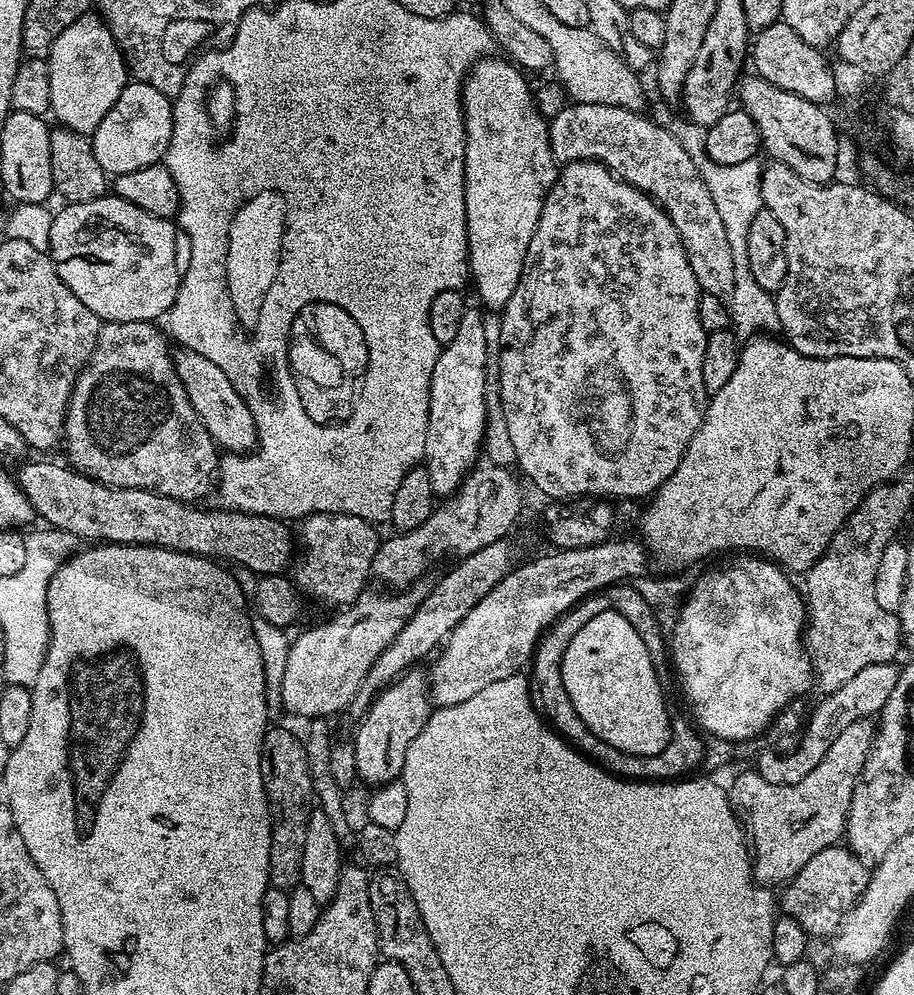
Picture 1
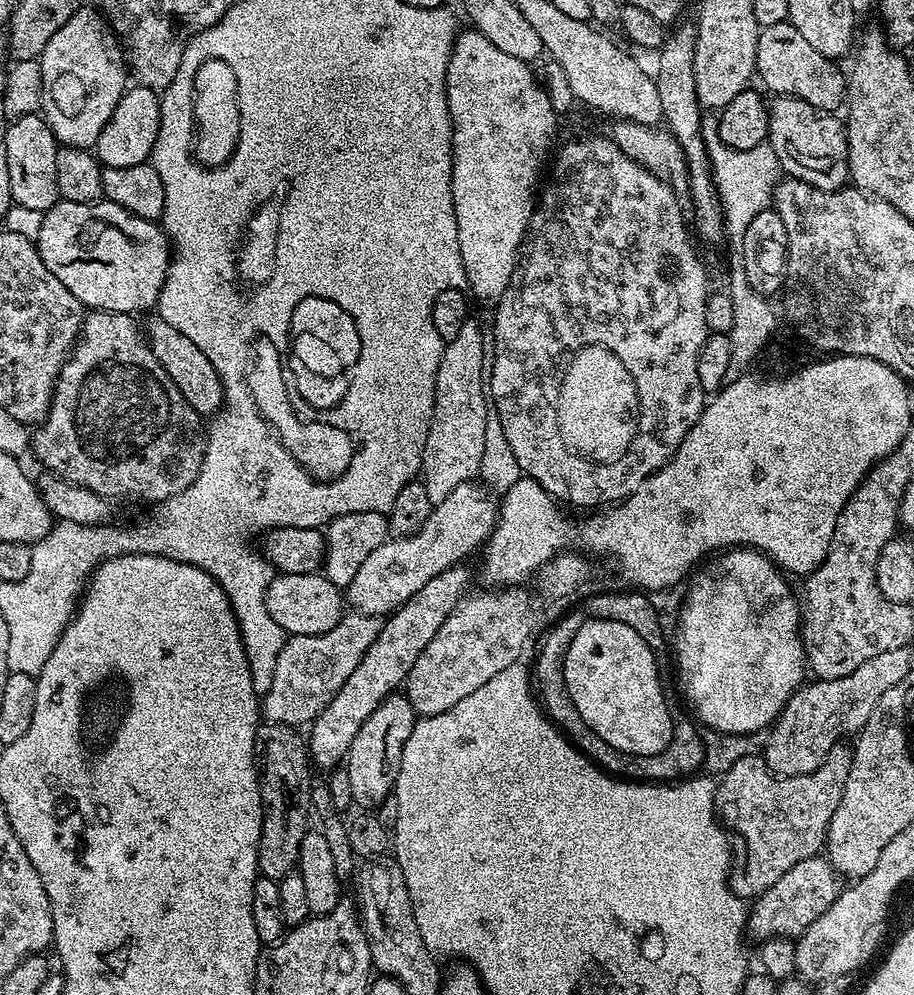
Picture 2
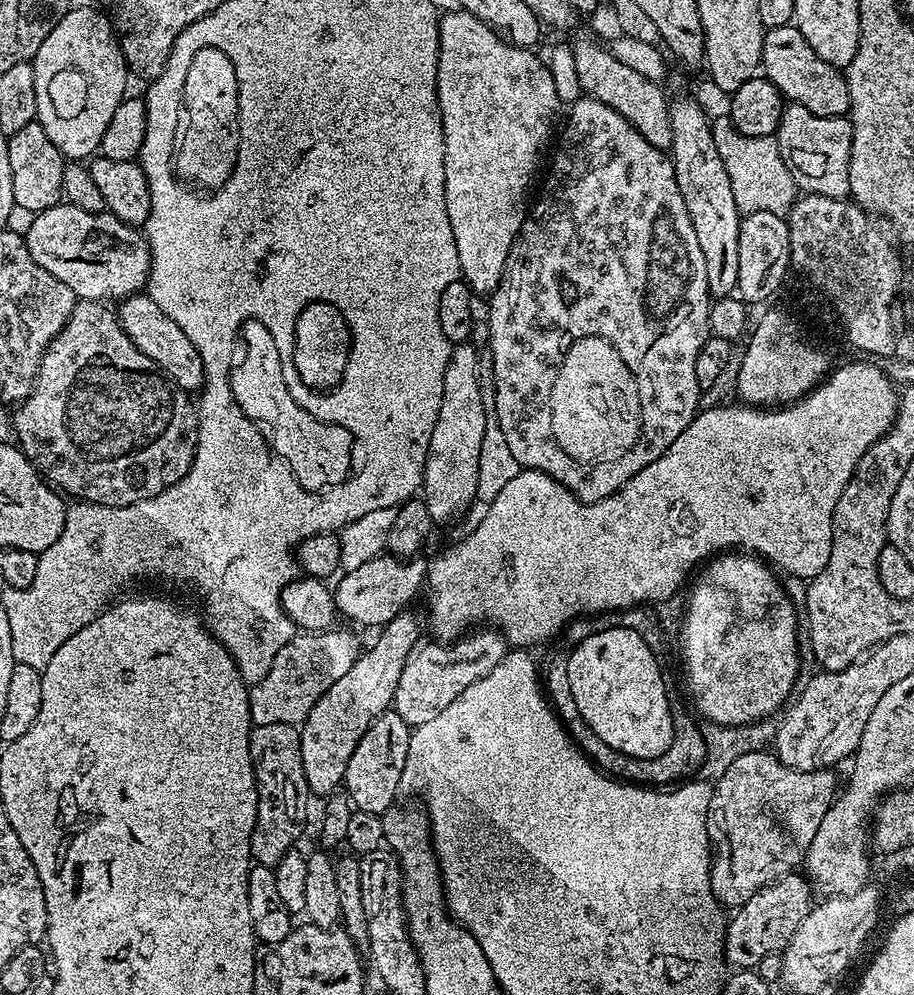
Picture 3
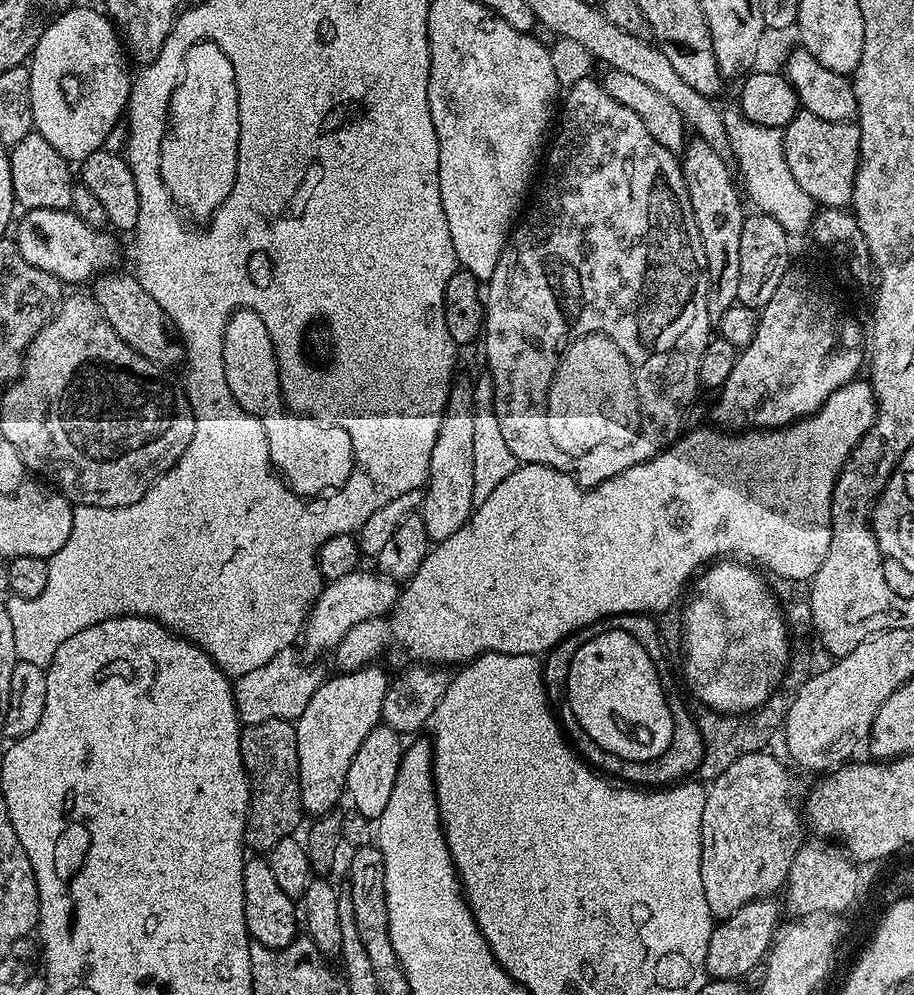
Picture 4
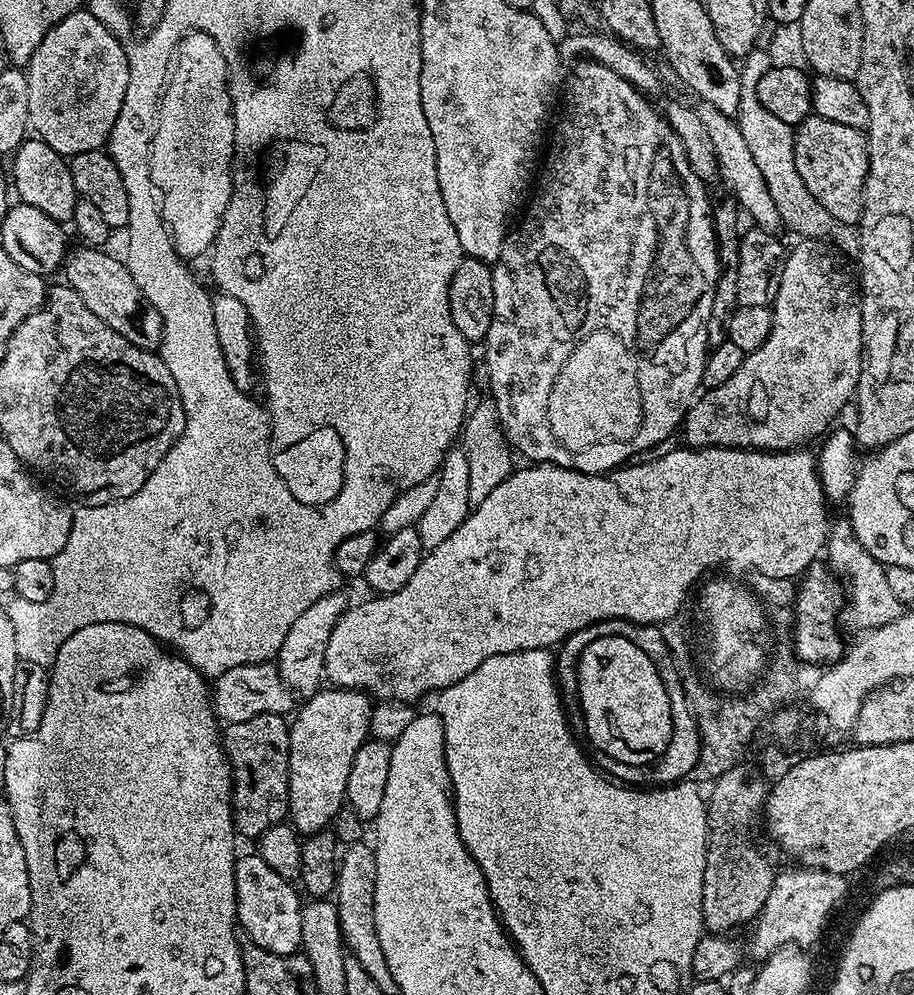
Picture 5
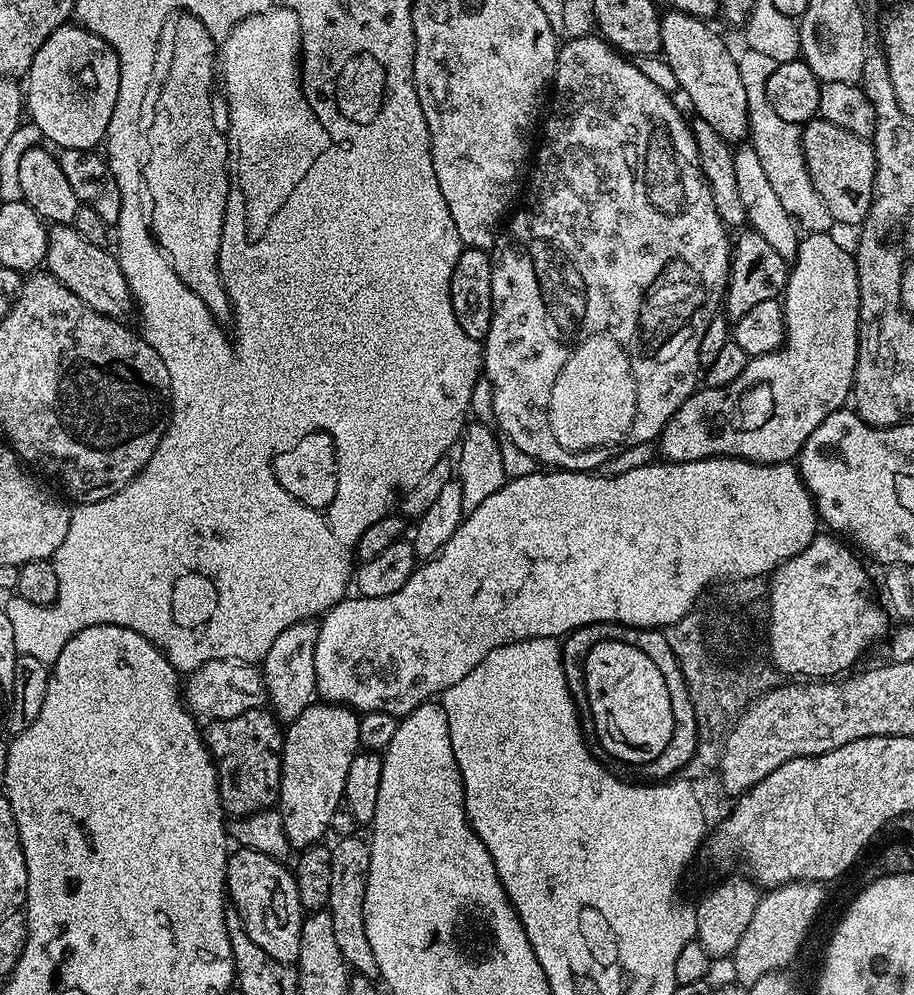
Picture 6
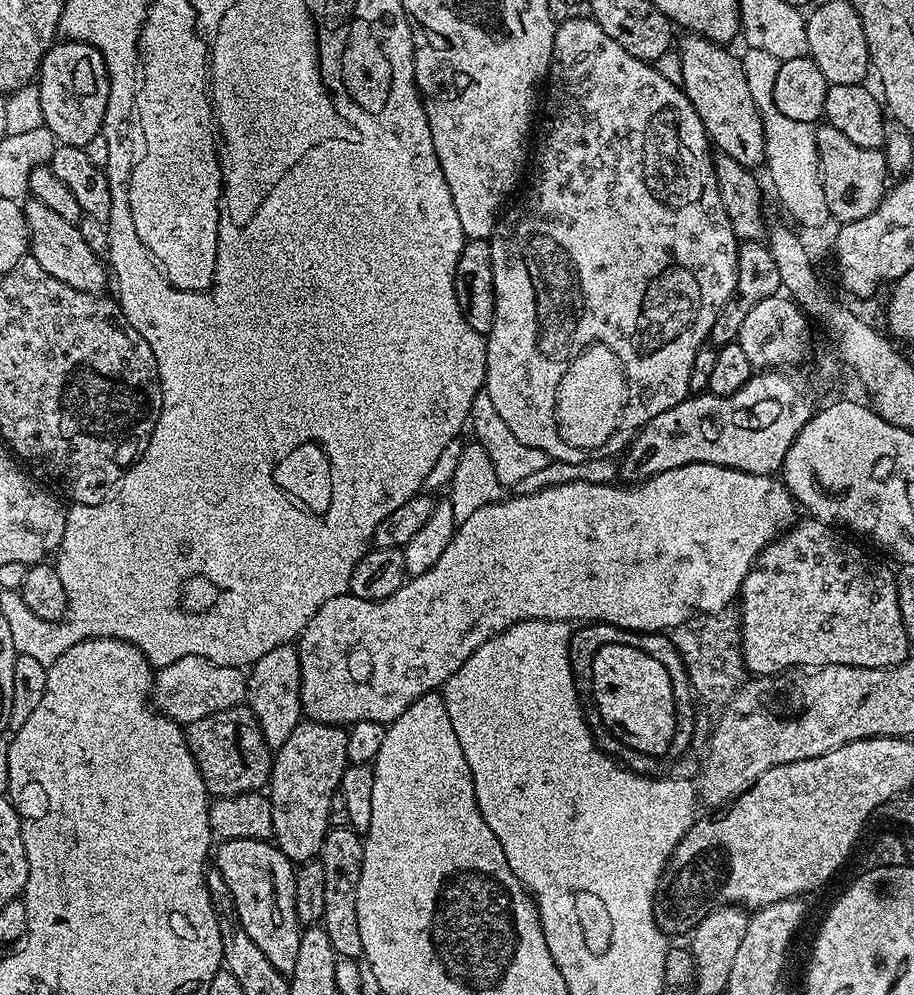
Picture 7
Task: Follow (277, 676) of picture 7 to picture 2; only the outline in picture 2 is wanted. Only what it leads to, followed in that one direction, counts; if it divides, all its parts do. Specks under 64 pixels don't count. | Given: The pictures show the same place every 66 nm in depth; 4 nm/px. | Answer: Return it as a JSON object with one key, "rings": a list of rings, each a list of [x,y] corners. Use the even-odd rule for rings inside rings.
{"rings":[[[480,482],[458,486],[458,490],[454,490],[441,504],[433,507],[426,522],[413,536],[390,538],[385,544],[378,546],[378,550],[374,550],[374,554],[370,554],[370,558],[366,558],[366,562],[358,568],[358,574],[354,574],[354,582],[350,582],[346,589],[349,602],[356,607],[353,609],[358,610],[362,616],[387,617],[402,607],[411,596],[418,594],[418,590],[422,590],[422,586],[426,586],[430,578],[438,578],[438,574],[442,574],[446,569],[463,565],[464,559],[475,548],[476,551],[483,549],[494,530],[498,504],[492,499],[494,499],[493,493]]]}

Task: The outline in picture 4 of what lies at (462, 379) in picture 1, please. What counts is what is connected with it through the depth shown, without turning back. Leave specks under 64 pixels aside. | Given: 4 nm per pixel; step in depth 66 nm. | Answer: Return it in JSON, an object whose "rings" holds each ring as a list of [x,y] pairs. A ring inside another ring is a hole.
{"rings":[[[457,383],[448,395],[448,411],[438,430],[438,442],[430,454],[430,470],[422,505],[422,515],[429,541],[450,538],[472,516],[474,416],[471,387]]]}

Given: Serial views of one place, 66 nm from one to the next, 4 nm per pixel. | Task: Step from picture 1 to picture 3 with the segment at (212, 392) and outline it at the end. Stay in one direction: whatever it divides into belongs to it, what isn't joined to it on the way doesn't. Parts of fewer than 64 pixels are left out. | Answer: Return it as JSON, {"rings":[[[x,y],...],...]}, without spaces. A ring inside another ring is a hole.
{"rings":[[[137,294],[125,296],[118,304],[118,315],[122,330],[160,368],[161,372],[168,377],[172,383],[177,384],[181,390],[189,394],[196,394],[204,387],[204,367],[202,366],[202,354],[194,350],[194,342],[186,338],[186,333],[182,331],[182,326],[174,322],[174,318],[169,318],[162,311],[162,306],[154,302],[154,298],[147,294]]]}

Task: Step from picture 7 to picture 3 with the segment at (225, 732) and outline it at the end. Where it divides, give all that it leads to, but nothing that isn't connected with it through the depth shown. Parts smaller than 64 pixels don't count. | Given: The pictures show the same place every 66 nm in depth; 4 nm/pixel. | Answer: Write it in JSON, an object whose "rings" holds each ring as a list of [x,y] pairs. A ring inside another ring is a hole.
{"rings":[[[271,724],[253,727],[250,734],[252,768],[256,772],[258,814],[252,835],[252,859],[275,869],[287,852],[297,847],[296,839],[304,832],[304,819],[308,816],[310,793],[306,770],[302,770],[300,729],[295,724]]]}

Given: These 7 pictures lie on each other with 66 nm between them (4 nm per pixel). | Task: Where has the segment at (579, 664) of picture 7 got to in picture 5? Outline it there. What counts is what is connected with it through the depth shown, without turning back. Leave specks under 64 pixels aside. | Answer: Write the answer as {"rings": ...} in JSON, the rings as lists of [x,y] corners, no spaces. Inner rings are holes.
{"rings":[[[599,620],[597,623],[576,631],[567,637],[561,648],[556,654],[556,664],[560,669],[568,667],[574,668],[581,658],[582,651],[591,642],[597,641],[598,638],[610,636],[624,636],[628,641],[633,642],[634,646],[642,650],[644,654],[655,664],[655,669],[662,681],[662,686],[666,689],[666,696],[670,701],[671,724],[676,724],[676,728],[692,728],[692,758],[700,756],[700,731],[697,728],[697,720],[694,719],[689,704],[686,702],[685,691],[682,690],[682,682],[680,672],[677,670],[676,660],[666,644],[665,638],[662,636],[659,625],[655,624],[638,624],[632,621],[624,620]]]}

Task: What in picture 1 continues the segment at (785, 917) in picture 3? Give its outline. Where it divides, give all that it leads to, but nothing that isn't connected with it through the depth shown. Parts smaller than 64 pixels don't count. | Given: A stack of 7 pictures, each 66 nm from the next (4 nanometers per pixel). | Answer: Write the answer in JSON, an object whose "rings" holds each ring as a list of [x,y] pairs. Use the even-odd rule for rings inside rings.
{"rings":[[[833,846],[814,854],[798,874],[787,881],[782,900],[783,915],[790,916],[794,922],[806,930],[809,937],[835,937],[840,931],[844,915],[860,901],[860,896],[868,889],[870,868],[865,861],[858,859],[855,852],[847,846]]]}

